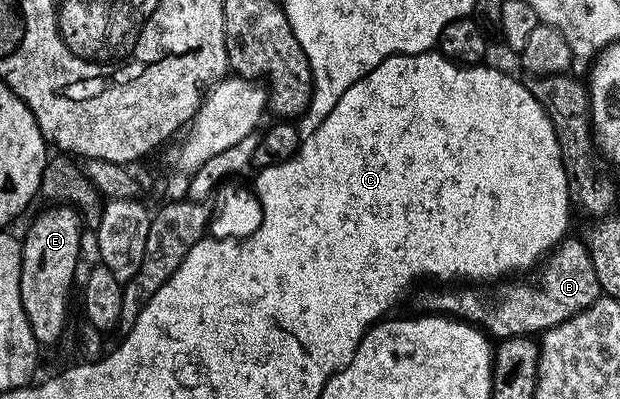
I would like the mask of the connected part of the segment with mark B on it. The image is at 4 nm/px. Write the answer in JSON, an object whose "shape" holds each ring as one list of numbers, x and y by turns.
{"shape":[[565,238,548,253,539,265,533,284,508,284,501,292,487,292,487,287,460,286,457,292,432,292,424,304,429,313,443,314,476,325,489,337,508,340,512,336,543,334,554,326,574,318,599,300,602,293,598,274,594,274,594,262,583,239]]}

